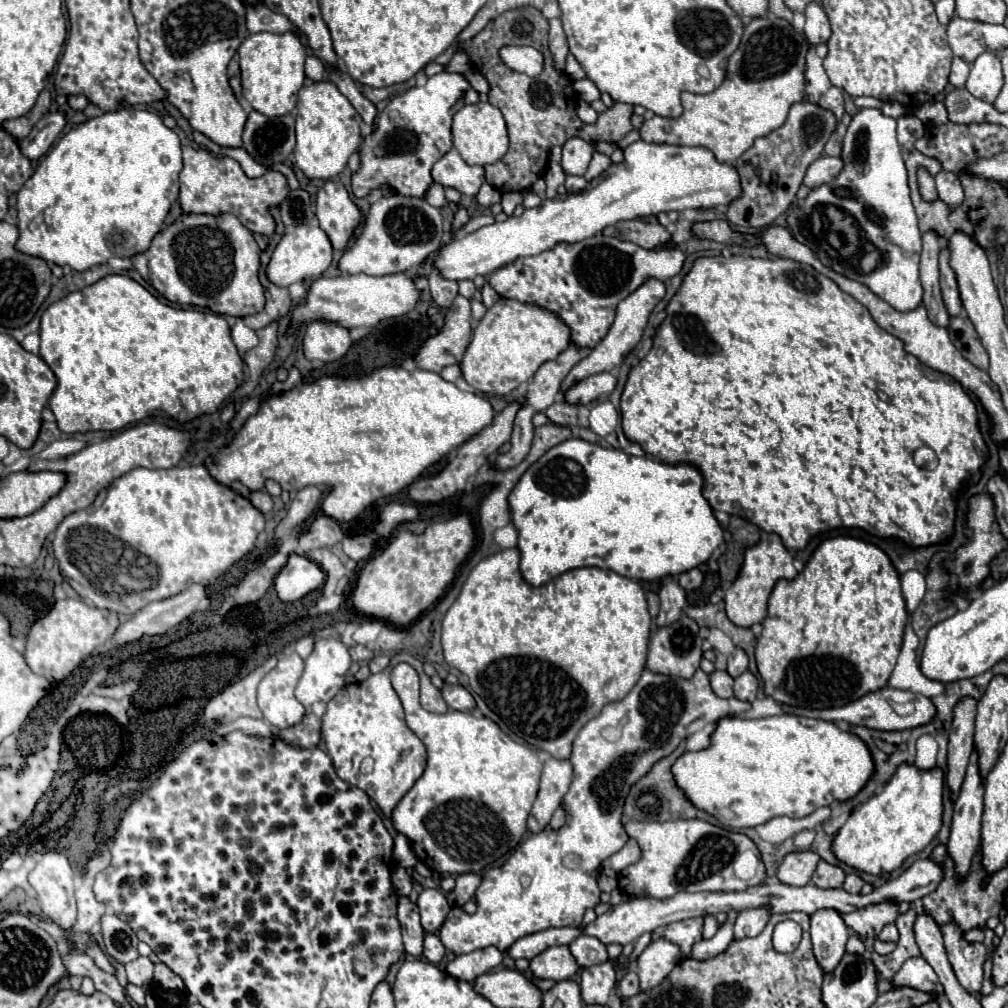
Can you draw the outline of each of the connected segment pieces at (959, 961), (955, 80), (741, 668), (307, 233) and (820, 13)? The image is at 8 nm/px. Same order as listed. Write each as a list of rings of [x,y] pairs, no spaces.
[[[956,923],[942,925],[942,935],[944,935],[944,947],[948,951],[950,965],[960,985],[968,993],[978,995],[984,981],[984,963],[988,959],[986,945],[964,941],[962,931],[956,927]]]
[[[954,57],[952,71],[950,71],[950,85],[964,87],[964,83],[968,79],[968,71],[970,71],[970,65],[966,61],[962,61],[960,57]]]
[[[734,649],[734,653],[728,657],[728,673],[732,677],[742,675],[748,669],[748,657],[742,649]]]
[[[300,225],[292,233],[286,233],[280,239],[280,243],[274,249],[274,255],[268,263],[266,275],[278,287],[290,287],[292,283],[302,281],[302,279],[322,277],[322,273],[330,267],[330,261],[332,261],[332,243],[330,243],[328,235],[318,225]]]
[[[812,1],[812,3],[808,3],[804,15],[806,15],[804,33],[806,33],[808,41],[812,45],[828,41],[828,37],[830,37],[830,23],[828,23],[828,17],[826,17],[824,9],[816,1]]]

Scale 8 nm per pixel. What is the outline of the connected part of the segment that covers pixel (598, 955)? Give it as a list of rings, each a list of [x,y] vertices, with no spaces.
[[[580,935],[578,939],[574,939],[570,945],[568,945],[572,957],[576,959],[576,963],[584,969],[584,967],[590,967],[590,965],[598,965],[598,963],[604,963],[608,959],[606,955],[606,947],[598,941],[598,939],[592,939],[588,935]]]

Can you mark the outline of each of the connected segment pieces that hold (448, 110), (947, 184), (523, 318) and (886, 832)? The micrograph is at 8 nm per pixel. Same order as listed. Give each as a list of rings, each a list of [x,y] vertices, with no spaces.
[[[436,73],[424,87],[412,87],[396,95],[378,115],[378,129],[364,139],[360,147],[360,171],[352,175],[352,191],[356,197],[366,197],[372,189],[388,183],[400,195],[424,197],[432,183],[432,165],[452,147],[452,117],[464,107],[464,93],[470,83],[460,73]]]
[[[940,171],[940,173],[936,175],[936,189],[938,189],[938,197],[940,197],[944,203],[952,205],[952,207],[960,205],[962,199],[964,199],[964,191],[962,191],[962,187],[960,187],[960,181],[958,181],[958,175],[956,175],[956,173]]]
[[[500,299],[476,325],[462,359],[462,373],[468,385],[480,393],[508,395],[518,385],[530,381],[540,365],[556,359],[570,341],[570,327],[556,313],[534,303]]]
[[[900,765],[888,787],[870,797],[840,827],[832,841],[832,853],[846,865],[868,875],[886,875],[900,869],[904,859],[920,853],[940,831],[942,789],[944,773],[940,769],[918,771],[914,765]]]

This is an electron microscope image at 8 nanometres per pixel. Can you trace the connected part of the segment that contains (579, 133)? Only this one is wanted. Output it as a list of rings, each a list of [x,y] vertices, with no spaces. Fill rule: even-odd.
[[[524,7],[524,9],[506,11],[504,15],[498,15],[470,43],[462,43],[462,51],[468,53],[468,57],[488,79],[490,83],[488,101],[502,111],[508,125],[508,135],[510,135],[508,153],[500,161],[484,167],[486,181],[498,189],[504,189],[502,193],[528,191],[544,175],[544,169],[548,163],[548,151],[554,145],[562,147],[572,137],[582,137],[588,143],[602,141],[604,137],[604,141],[608,143],[618,143],[624,135],[632,131],[630,117],[634,109],[632,105],[626,105],[626,103],[616,103],[616,121],[600,121],[600,123],[588,125],[578,119],[572,79],[554,67],[554,59],[548,49],[548,21],[538,9]],[[506,45],[530,45],[542,51],[546,59],[544,71],[538,77],[528,77],[506,67],[504,61],[500,59],[500,49]]]

